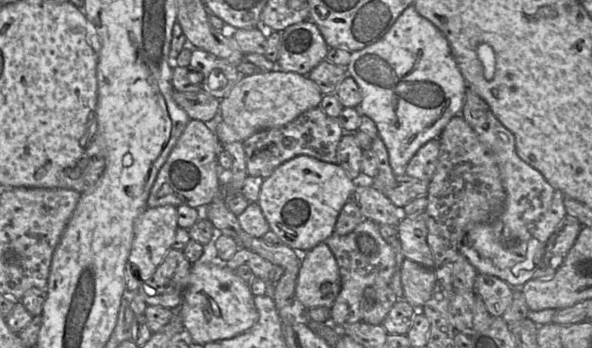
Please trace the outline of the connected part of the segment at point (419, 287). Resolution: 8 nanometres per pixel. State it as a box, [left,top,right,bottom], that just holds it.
[401,259,436,310]

